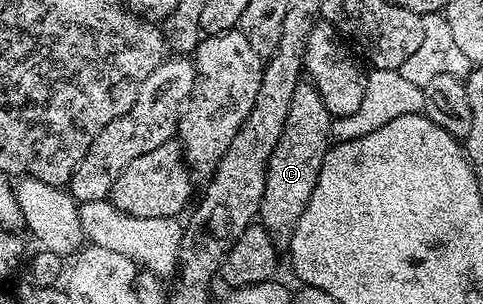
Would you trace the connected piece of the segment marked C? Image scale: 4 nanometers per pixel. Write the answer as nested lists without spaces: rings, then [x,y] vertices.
[[[309,80],[298,82],[296,93],[292,95],[292,105],[288,108],[288,120],[284,120],[284,132],[280,132],[280,140],[276,140],[276,148],[272,148],[272,156],[266,165],[264,196],[258,209],[260,224],[279,248],[289,247],[296,224],[300,224],[300,216],[304,216],[308,200],[312,200],[324,156],[332,145],[331,121],[332,116],[318,87]]]

